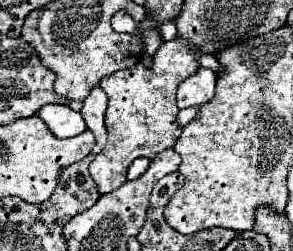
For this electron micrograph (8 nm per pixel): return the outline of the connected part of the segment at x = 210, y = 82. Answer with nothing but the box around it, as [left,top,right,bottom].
[177,67,215,109]

